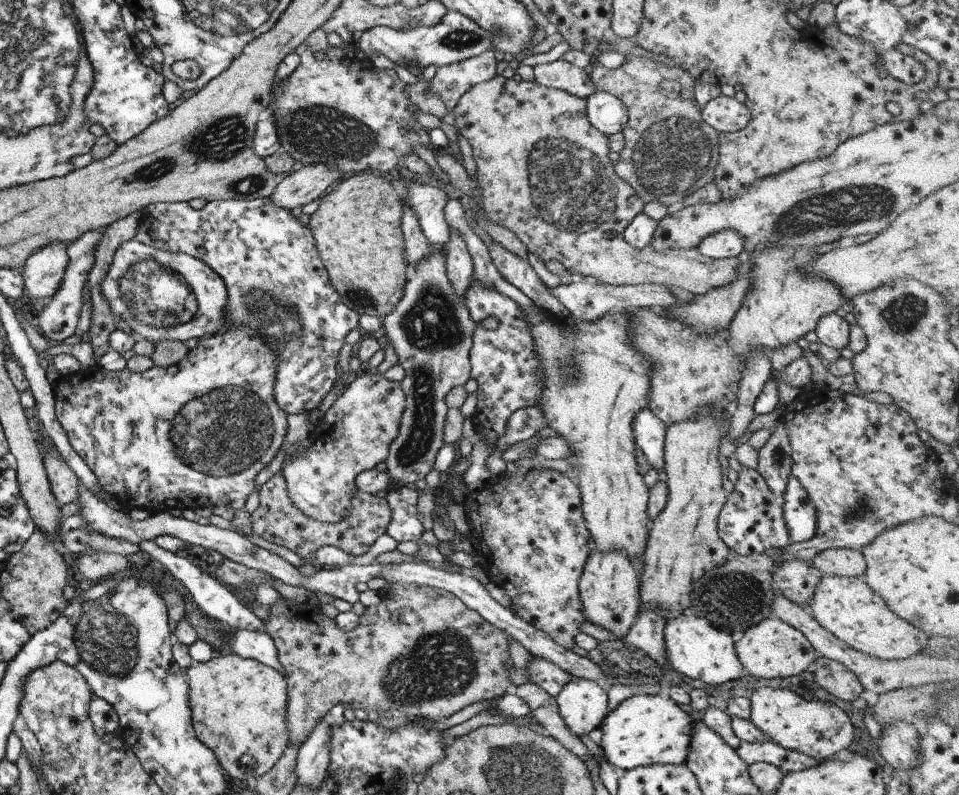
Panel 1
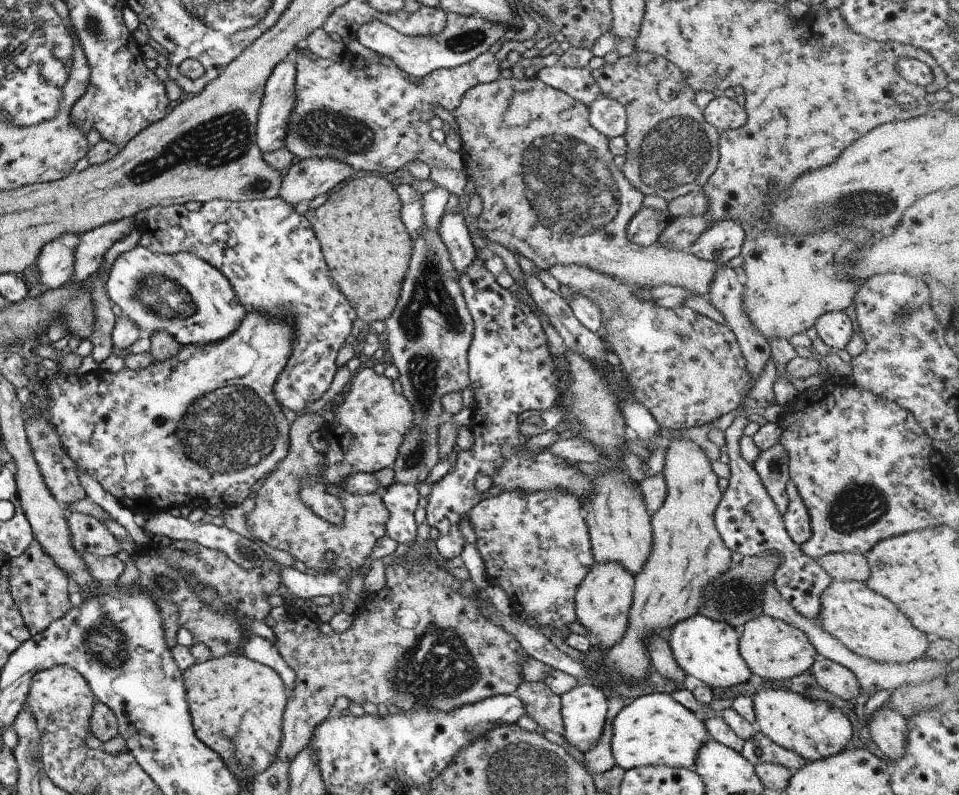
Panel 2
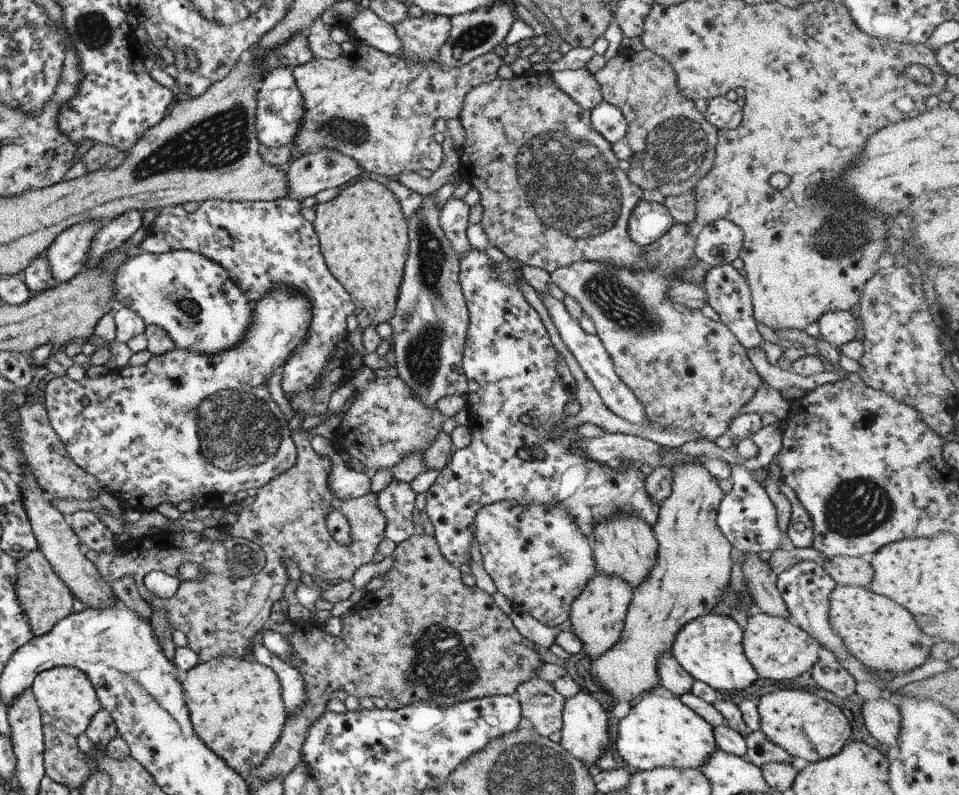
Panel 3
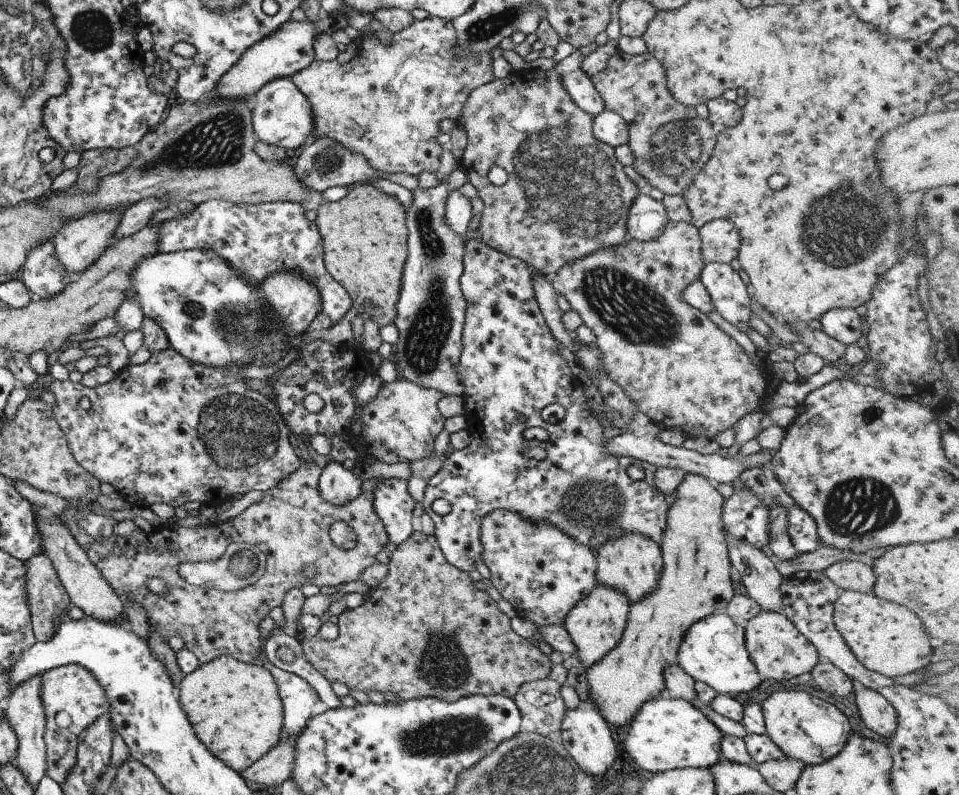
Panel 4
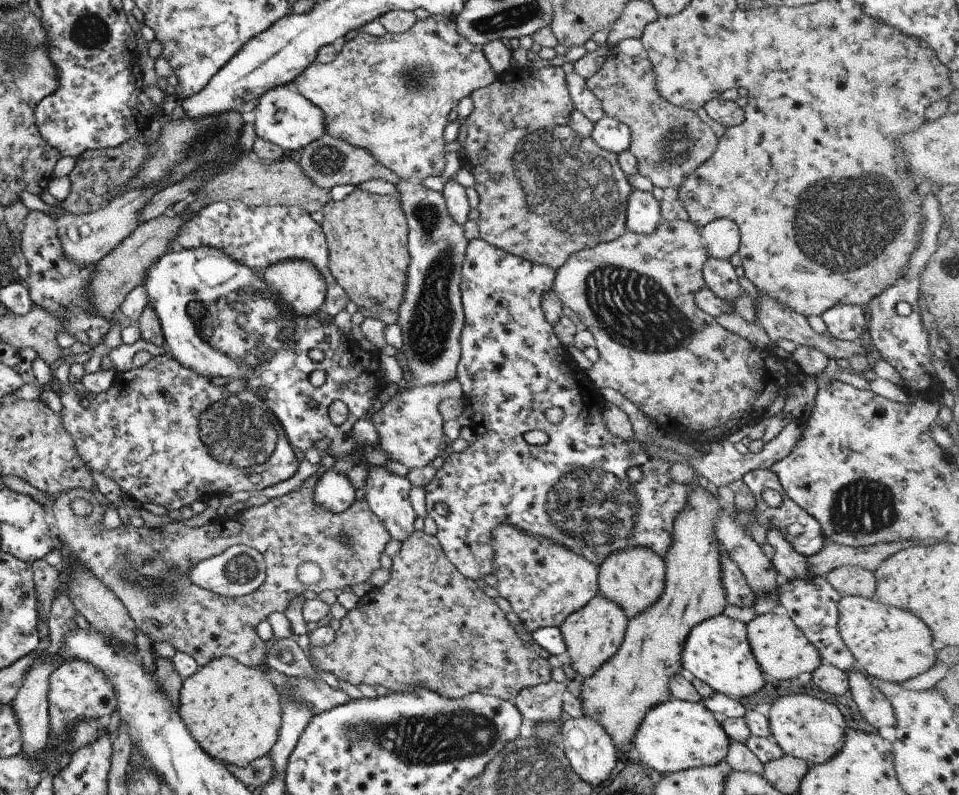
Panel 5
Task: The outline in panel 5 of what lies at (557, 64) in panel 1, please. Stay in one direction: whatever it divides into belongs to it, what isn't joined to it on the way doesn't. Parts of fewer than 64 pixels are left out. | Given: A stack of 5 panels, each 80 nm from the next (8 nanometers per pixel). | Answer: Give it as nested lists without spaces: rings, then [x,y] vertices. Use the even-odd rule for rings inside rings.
[[[576,73],[566,74],[564,79],[575,110],[595,124],[604,115],[598,98],[595,98],[595,95],[586,87],[584,79]]]

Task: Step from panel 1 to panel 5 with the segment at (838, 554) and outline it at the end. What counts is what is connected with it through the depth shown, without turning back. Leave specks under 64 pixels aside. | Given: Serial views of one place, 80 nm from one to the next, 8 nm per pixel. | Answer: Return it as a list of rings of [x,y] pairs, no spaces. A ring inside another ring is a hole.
[[[842,566],[830,570],[825,580],[840,596],[858,596],[875,599],[875,577],[871,571],[856,566]]]

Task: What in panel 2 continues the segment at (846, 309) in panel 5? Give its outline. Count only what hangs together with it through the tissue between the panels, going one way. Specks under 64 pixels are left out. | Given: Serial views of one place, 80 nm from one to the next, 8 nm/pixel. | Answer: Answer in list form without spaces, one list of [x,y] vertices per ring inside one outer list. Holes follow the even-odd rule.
[[[842,311],[823,313],[815,321],[814,327],[821,342],[834,351],[844,348],[853,334],[851,321]]]

